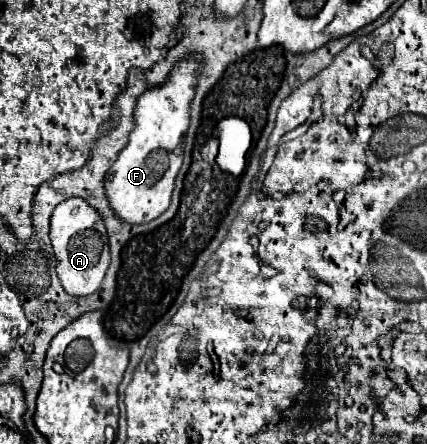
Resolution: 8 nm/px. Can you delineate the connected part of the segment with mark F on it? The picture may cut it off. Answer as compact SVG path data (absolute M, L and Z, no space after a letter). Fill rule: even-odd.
M189 52L171 68L163 84L151 86L139 96L133 112L129 142L119 152L105 180L109 206L119 218L131 224L149 222L163 214L171 204L175 176L183 162L183 154L175 154L175 148L183 142L183 136L191 124L191 102L195 98L195 88L203 68L203 54Z

